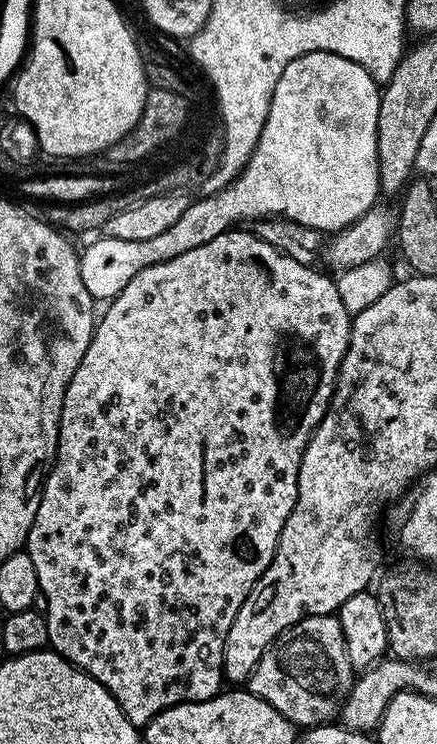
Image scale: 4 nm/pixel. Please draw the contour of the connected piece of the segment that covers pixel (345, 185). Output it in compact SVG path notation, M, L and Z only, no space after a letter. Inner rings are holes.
M321 50L302 54L302 58L294 58L294 62L282 70L278 86L274 86L258 146L254 146L254 154L250 159L244 161L240 175L231 177L227 186L219 192L205 195L205 200L193 199L186 214L182 214L182 218L178 218L170 230L155 238L125 242L122 238L101 235L100 240L86 245L80 252L82 286L86 286L93 301L111 302L117 294L126 290L126 282L130 282L134 274L146 270L146 266L170 262L170 258L178 258L178 254L186 254L186 250L194 250L194 246L206 246L206 242L218 238L218 234L229 231L233 226L243 225L240 224L243 220L259 222L265 218L283 218L322 234L335 234L350 226L362 218L362 214L370 211L377 203L376 196L381 195L378 174L378 110L381 91L381 85L376 84L362 66L338 54Z

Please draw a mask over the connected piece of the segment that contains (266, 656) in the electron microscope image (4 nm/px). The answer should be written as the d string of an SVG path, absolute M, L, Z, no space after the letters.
M339 615L307 616L285 630L262 654L256 669L246 681L247 691L258 698L270 702L278 714L282 714L291 724L315 726L335 721L341 715L345 698L350 694L354 683L354 669L346 654L346 638L342 638Z

